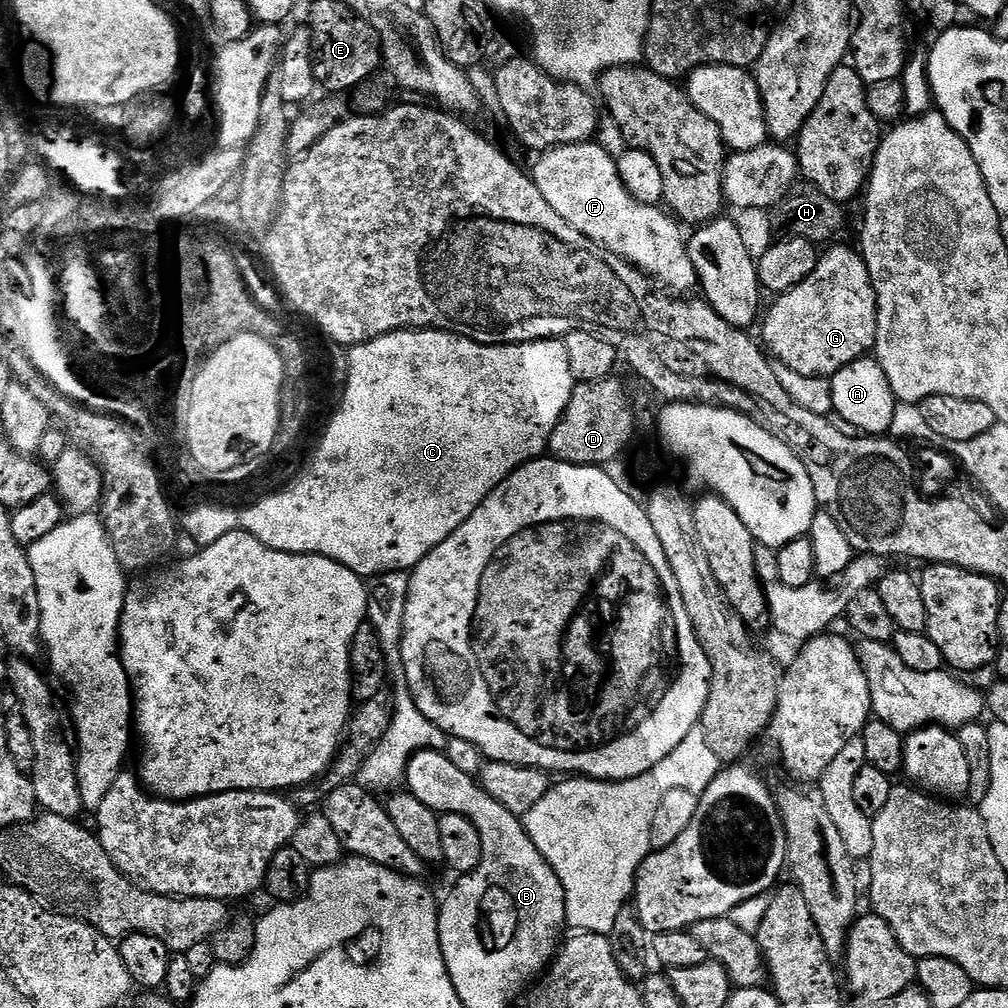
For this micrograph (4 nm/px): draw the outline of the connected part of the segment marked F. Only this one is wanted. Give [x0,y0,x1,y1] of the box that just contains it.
[530,143,698,294]

